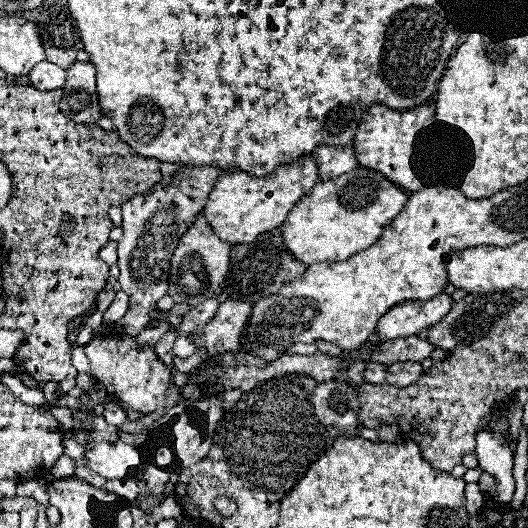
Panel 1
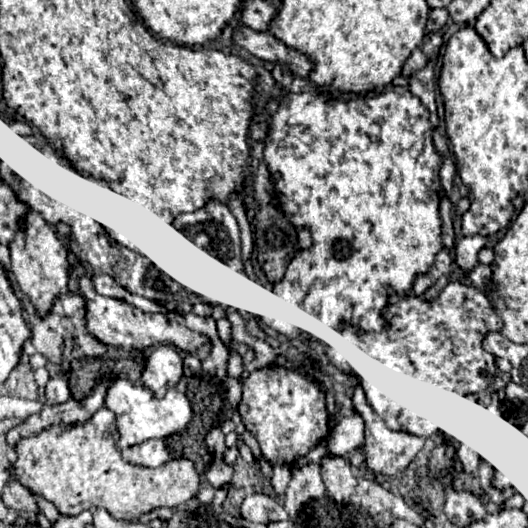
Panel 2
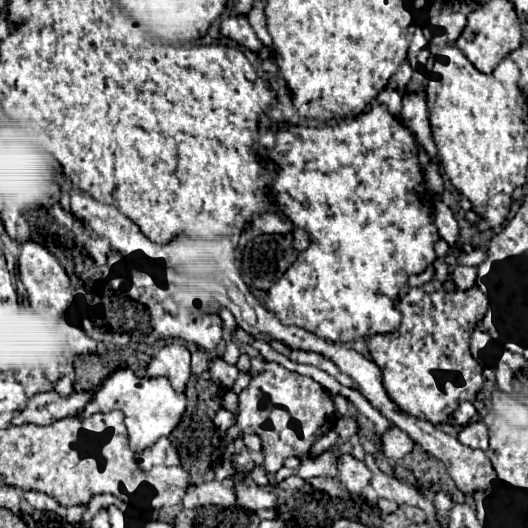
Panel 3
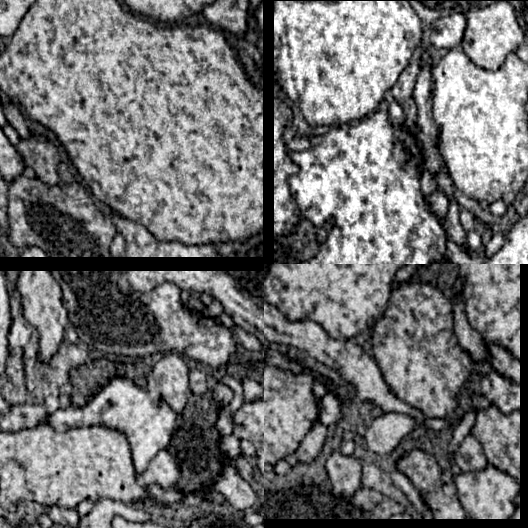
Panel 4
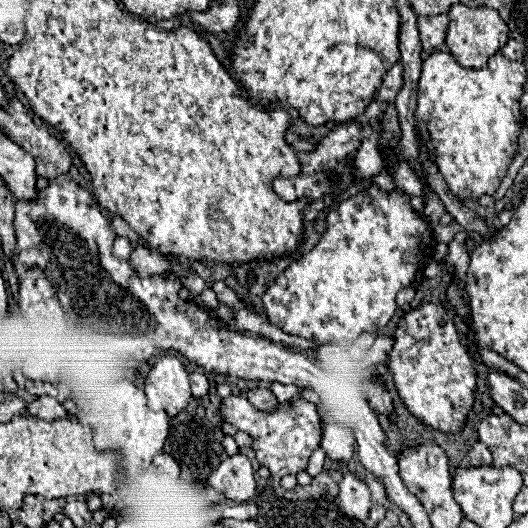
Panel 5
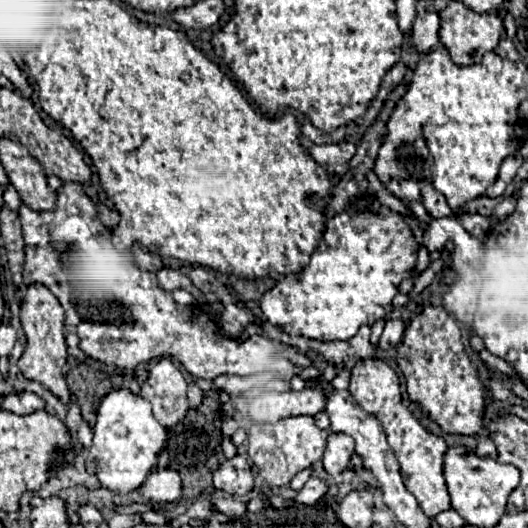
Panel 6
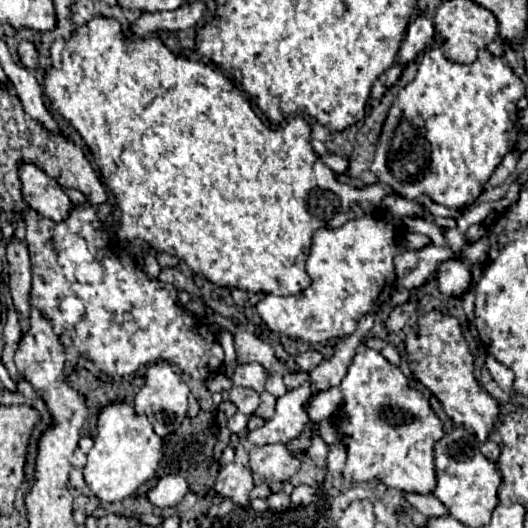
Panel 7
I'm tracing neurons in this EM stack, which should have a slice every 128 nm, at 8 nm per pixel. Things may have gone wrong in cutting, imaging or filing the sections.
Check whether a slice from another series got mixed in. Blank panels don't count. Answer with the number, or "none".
1

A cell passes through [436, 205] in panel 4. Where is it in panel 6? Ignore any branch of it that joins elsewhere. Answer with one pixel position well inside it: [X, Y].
[404, 190]

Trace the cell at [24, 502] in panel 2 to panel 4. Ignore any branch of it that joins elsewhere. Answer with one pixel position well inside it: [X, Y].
[68, 517]

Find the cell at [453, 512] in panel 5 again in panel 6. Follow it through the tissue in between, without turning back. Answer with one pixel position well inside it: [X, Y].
[375, 386]

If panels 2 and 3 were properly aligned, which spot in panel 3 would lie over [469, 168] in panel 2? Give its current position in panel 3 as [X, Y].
[464, 175]

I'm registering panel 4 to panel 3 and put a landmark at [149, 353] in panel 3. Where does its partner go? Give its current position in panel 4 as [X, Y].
[148, 359]

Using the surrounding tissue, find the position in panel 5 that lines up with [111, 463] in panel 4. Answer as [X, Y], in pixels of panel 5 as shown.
[112, 457]

